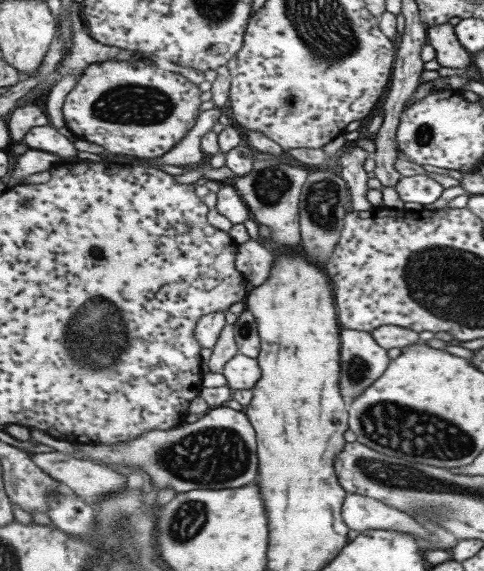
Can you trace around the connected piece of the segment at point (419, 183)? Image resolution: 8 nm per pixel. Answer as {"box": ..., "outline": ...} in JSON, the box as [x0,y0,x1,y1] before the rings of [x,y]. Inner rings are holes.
{"box":[394,174,444,208],"outline":[[[425,174],[401,177],[394,189],[403,203],[419,203],[424,208],[435,203],[444,191],[432,176]]]}

